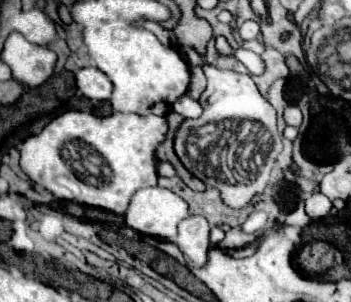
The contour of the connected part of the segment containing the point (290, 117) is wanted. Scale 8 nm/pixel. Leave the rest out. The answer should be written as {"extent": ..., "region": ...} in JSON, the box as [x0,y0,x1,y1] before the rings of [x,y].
{"extent":[284,106,302,126],"region":[[[288,106],[288,108],[284,110],[284,120],[286,120],[288,126],[300,126],[300,122],[302,122],[302,112],[300,112],[300,108],[298,108],[298,106]]]}

